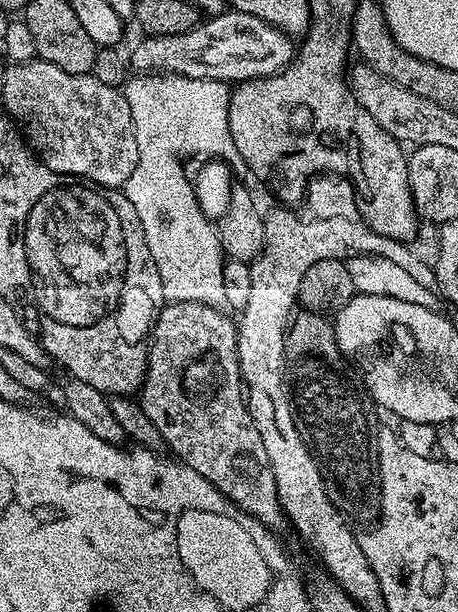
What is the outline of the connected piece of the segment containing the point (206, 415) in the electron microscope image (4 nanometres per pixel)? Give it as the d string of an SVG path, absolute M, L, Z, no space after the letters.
M173 300L165 303L156 315L156 324L148 340L148 372L138 399L142 410L146 410L146 418L158 426L158 434L162 434L167 451L179 463L202 474L206 482L213 484L248 516L261 520L263 524L276 526L282 520L278 486L274 486L274 470L270 470L270 458L266 458L258 426L254 426L254 418L250 418L246 392L242 387L237 321L233 317L231 320L227 314L227 311L202 302Z

